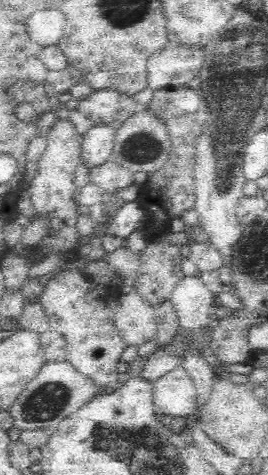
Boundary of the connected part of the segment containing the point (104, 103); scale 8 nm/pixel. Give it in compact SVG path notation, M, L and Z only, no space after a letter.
M112 89L94 91L86 100L79 102L77 110L96 122L112 122L134 119L140 107L132 95Z

